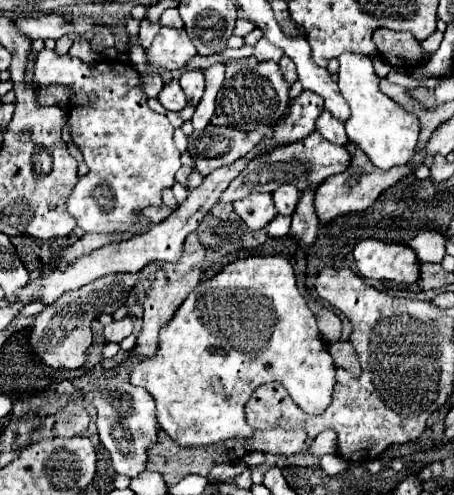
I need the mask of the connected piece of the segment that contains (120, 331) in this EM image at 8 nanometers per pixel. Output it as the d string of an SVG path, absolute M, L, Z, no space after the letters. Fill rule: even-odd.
M126 317L124 321L114 320L104 328L106 343L120 343L130 333L132 333L132 317Z

